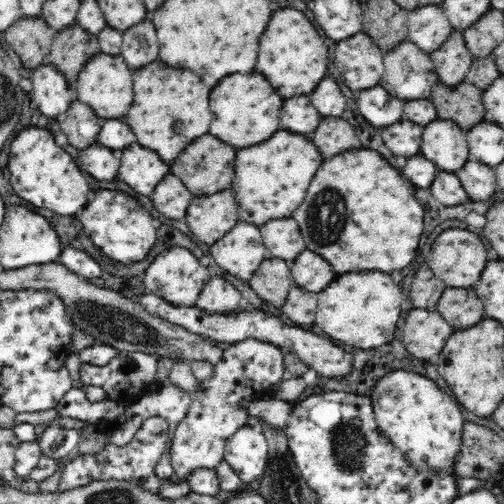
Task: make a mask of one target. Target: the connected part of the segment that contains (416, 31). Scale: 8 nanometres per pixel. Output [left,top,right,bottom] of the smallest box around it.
[406,5,454,53]

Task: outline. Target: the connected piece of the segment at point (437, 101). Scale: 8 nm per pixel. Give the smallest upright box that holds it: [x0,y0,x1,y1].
[427,81,485,131]

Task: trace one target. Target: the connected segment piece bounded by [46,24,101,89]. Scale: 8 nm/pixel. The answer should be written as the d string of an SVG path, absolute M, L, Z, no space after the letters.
M74 24L55 34L46 63L54 65L73 89L82 66L100 51L97 36Z

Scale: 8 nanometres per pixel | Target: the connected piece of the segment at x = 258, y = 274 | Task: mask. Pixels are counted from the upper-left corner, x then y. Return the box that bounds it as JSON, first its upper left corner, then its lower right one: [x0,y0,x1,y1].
[248,255,295,312]

